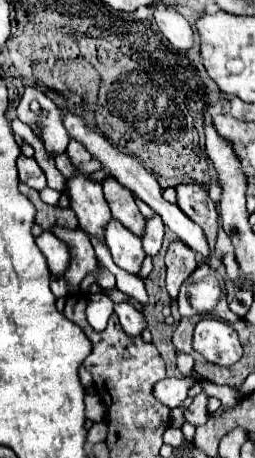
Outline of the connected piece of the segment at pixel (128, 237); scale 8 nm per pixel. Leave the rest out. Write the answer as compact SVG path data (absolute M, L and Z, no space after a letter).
M111 218L105 226L105 244L113 256L113 262L119 268L131 274L139 274L141 262L145 258L141 240L125 226L121 226L121 222L117 222L115 218Z

